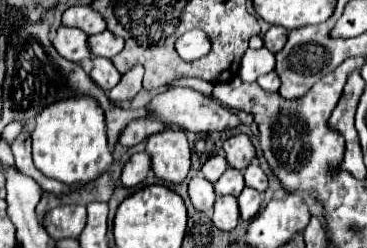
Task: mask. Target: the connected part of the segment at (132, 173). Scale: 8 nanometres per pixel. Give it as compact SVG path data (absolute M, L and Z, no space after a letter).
M135 153L123 167L123 175L121 175L121 183L127 189L133 189L137 185L141 185L147 177L151 169L151 161L147 153Z

